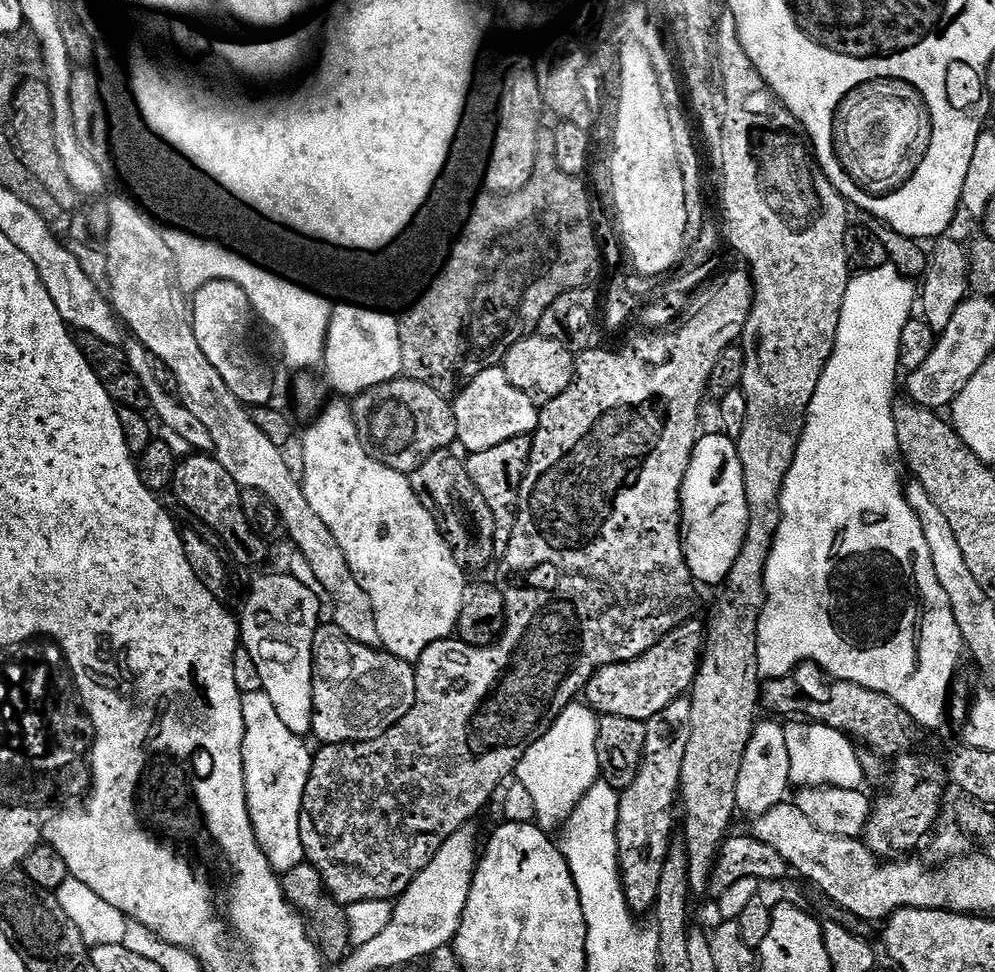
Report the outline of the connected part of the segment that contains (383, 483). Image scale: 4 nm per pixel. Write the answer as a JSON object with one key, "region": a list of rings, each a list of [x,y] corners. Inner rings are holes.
{"region":[[[347,403],[332,404],[327,408],[328,405],[315,417],[315,420],[317,419],[316,424],[310,425],[308,433],[304,436],[304,476],[302,472],[304,497],[306,502],[310,502],[310,510],[314,510],[314,514],[318,518],[322,518],[322,522],[338,542],[354,578],[358,578],[362,590],[366,590],[366,594],[374,606],[374,618],[378,626],[383,651],[389,652],[391,656],[396,656],[400,660],[415,662],[419,660],[422,650],[426,650],[426,646],[430,646],[439,640],[447,640],[455,633],[458,614],[462,614],[462,602],[464,601],[464,589],[466,587],[465,569],[460,567],[460,563],[454,558],[450,546],[444,541],[440,527],[436,524],[436,517],[430,514],[430,510],[426,510],[422,506],[418,494],[414,494],[411,479],[403,472],[390,470],[390,466],[378,462],[364,449],[364,444],[358,440],[356,435],[356,424],[352,421],[349,405]]]}

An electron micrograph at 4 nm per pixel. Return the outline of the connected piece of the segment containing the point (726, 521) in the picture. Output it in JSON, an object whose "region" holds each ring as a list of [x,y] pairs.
{"region":[[[719,431],[697,440],[680,491],[680,514],[686,562],[697,585],[723,585],[742,554],[748,530],[744,466],[737,441]]]}

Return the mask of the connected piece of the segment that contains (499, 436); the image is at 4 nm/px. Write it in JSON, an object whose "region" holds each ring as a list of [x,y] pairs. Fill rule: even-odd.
{"region":[[[502,366],[484,370],[455,397],[456,437],[467,453],[493,449],[514,437],[533,435],[540,422],[539,407],[514,387]]]}

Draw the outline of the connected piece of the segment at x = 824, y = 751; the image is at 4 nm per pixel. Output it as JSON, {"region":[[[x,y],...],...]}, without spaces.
{"region":[[[788,722],[784,724],[786,747],[790,750],[790,778],[797,789],[841,788],[857,790],[864,780],[860,752],[844,733],[825,724]]]}

